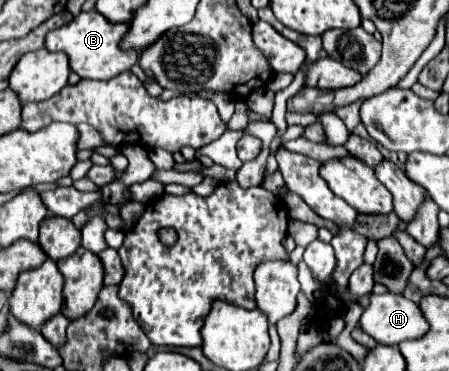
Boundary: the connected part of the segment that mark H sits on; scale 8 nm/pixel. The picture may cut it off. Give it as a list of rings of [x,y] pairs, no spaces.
[[[371,294],[369,306],[363,310],[361,318],[359,318],[359,326],[371,336],[375,338],[379,344],[393,344],[397,346],[403,340],[413,340],[413,338],[421,338],[423,334],[429,332],[429,324],[421,312],[421,308],[411,302],[409,298],[405,298],[403,294]]]

